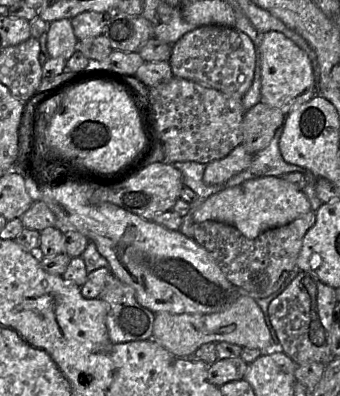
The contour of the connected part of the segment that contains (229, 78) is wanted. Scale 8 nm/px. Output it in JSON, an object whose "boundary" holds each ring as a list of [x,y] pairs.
{"boundary":[[[202,26],[186,33],[172,46],[169,59],[174,77],[241,99],[253,83],[256,62],[255,43],[241,31],[223,26]]]}

